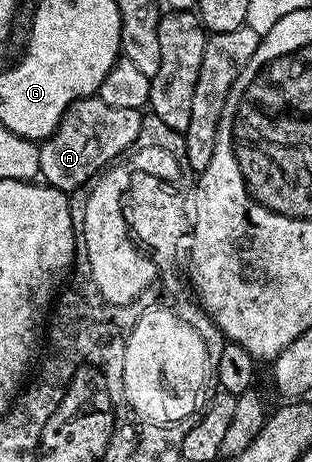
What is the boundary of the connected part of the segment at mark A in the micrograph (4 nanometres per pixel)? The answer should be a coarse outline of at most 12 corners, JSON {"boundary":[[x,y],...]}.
{"boundary":[[79,99],[40,143],[40,177],[66,192],[137,142],[141,110]]}

